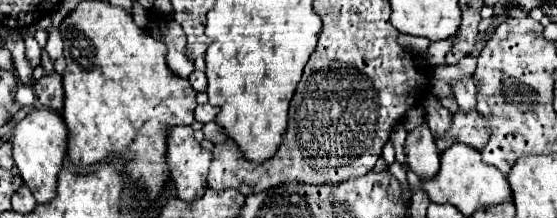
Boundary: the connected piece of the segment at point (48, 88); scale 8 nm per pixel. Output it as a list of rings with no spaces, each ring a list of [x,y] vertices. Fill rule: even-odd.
[[[58,73],[42,77],[40,81],[34,83],[34,95],[38,97],[40,105],[52,109],[52,111],[60,111],[62,109],[62,77]]]

